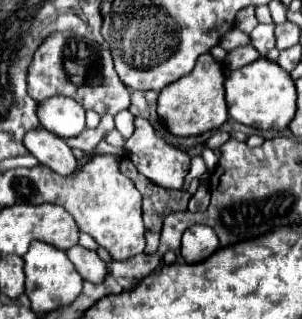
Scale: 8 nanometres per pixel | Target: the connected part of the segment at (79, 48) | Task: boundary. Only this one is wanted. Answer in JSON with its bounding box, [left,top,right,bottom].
[27,31,131,115]

